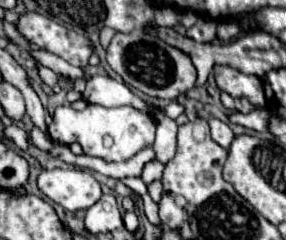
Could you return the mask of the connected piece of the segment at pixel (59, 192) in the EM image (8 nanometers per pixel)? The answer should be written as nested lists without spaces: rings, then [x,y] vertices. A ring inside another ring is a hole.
[[[52,169],[42,171],[38,177],[40,191],[54,203],[60,203],[68,211],[90,209],[100,197],[100,183],[92,177],[88,169]]]

